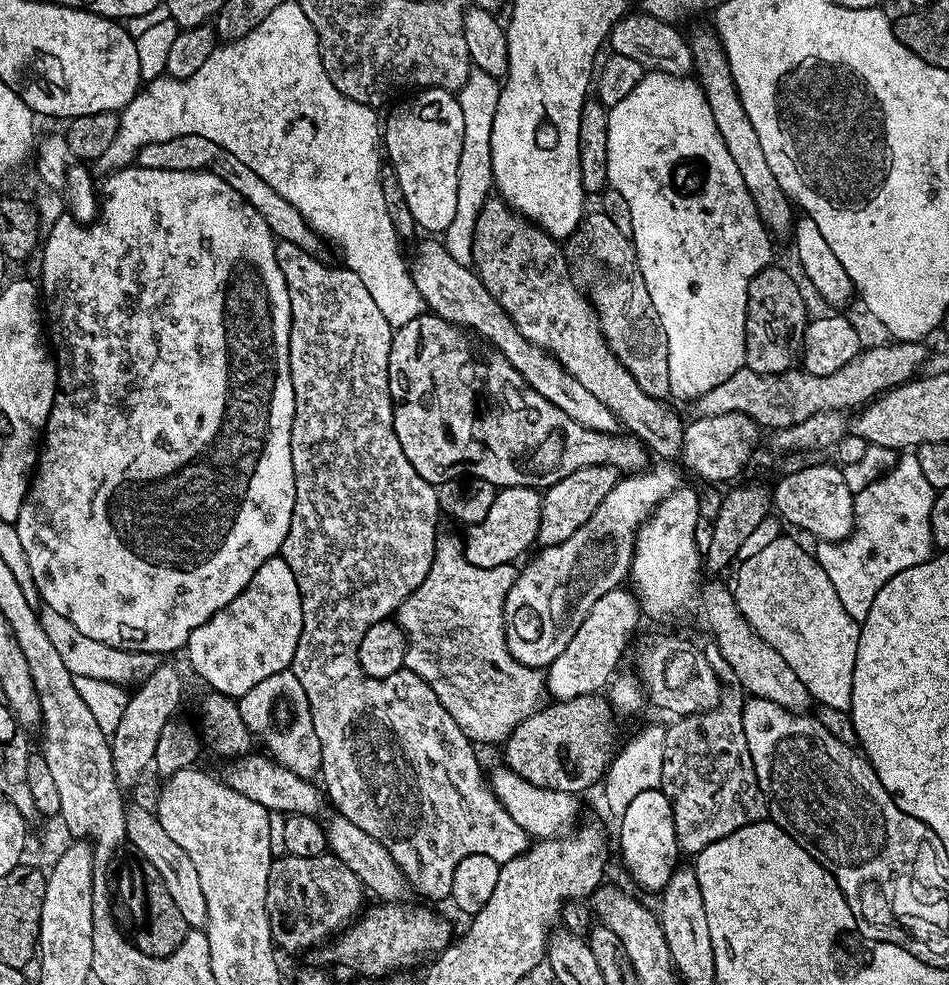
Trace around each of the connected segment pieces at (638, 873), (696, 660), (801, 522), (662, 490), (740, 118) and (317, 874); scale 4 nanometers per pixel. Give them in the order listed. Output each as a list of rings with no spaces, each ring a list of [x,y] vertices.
[[[659,788],[646,790],[626,806],[626,814],[619,817],[620,824],[620,856],[628,867],[628,872],[648,892],[663,892],[666,882],[670,882],[672,873],[678,867],[676,855],[680,852],[680,844],[676,841],[678,822],[674,818],[673,801],[664,797]]]
[[[652,636],[648,645],[640,652],[640,672],[638,679],[644,689],[644,695],[649,705],[661,708],[664,712],[677,712],[680,718],[691,716],[694,712],[710,712],[720,700],[720,680],[712,669],[712,664],[704,660],[700,664],[700,656],[696,648],[688,640],[679,640],[676,636]]]
[[[827,462],[810,469],[800,469],[796,474],[781,476],[776,480],[774,508],[779,519],[784,522],[789,520],[794,527],[817,536],[815,539],[820,542],[844,540],[856,526],[852,505],[854,494],[850,486],[846,486],[843,471],[833,464]]]
[[[660,462],[660,465],[649,467],[639,474],[628,474],[617,479],[616,485],[606,494],[602,506],[590,514],[590,518],[566,542],[558,542],[549,548],[541,547],[540,553],[523,569],[519,569],[514,586],[510,586],[508,597],[504,600],[504,639],[508,642],[510,654],[518,663],[527,668],[547,669],[549,664],[570,646],[574,630],[582,626],[582,618],[590,614],[590,608],[602,594],[621,587],[629,577],[632,567],[632,555],[636,549],[636,533],[640,531],[654,509],[681,487],[680,472],[671,468],[671,463]]]
[[[712,30],[691,33],[690,43],[694,72],[698,77],[700,87],[704,90],[704,97],[710,106],[710,114],[714,114],[714,122],[726,142],[726,150],[730,150],[730,156],[737,163],[738,170],[742,173],[742,182],[746,182],[746,190],[750,190],[750,198],[754,198],[754,206],[765,228],[773,237],[791,237],[794,225],[793,201],[788,199],[782,186],[778,186],[778,178],[774,178],[770,165],[766,162],[766,154],[762,152],[758,134],[754,132],[754,126],[750,124],[750,118],[740,101],[740,92],[730,74],[730,66],[724,48],[720,45],[719,35]]]
[[[285,854],[275,857],[266,886],[266,914],[273,945],[281,953],[300,952],[322,943],[327,936],[335,937],[341,929],[352,924],[361,911],[364,896],[366,889],[354,870],[334,855],[298,858]]]

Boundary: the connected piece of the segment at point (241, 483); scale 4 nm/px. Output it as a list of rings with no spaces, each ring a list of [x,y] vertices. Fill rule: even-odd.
[[[129,166],[118,168],[107,177],[108,180],[102,184],[102,199],[100,200],[100,211],[95,220],[90,224],[79,224],[70,214],[60,216],[51,221],[46,239],[42,244],[44,257],[40,260],[40,276],[42,281],[42,296],[46,301],[46,320],[50,325],[50,348],[54,353],[56,362],[56,387],[58,389],[52,409],[48,415],[48,421],[44,427],[42,447],[38,452],[38,463],[34,469],[34,475],[30,481],[28,496],[24,499],[25,511],[18,514],[16,529],[18,539],[22,542],[22,550],[26,550],[26,562],[30,562],[30,574],[34,574],[36,589],[40,591],[40,599],[50,610],[62,614],[62,618],[70,618],[86,638],[94,638],[94,642],[106,642],[106,646],[114,646],[131,652],[176,652],[185,647],[194,630],[202,626],[202,622],[209,620],[218,610],[222,610],[254,578],[258,566],[266,562],[271,556],[277,555],[280,547],[284,545],[286,534],[290,530],[290,522],[294,514],[294,498],[296,497],[296,482],[294,466],[292,465],[292,419],[296,413],[296,399],[294,398],[292,379],[290,378],[290,350],[292,330],[292,311],[290,310],[289,290],[286,286],[284,272],[276,261],[277,239],[273,236],[270,226],[266,226],[266,218],[250,206],[238,194],[238,190],[230,190],[222,178],[218,178],[209,172],[191,172],[190,170],[150,170],[149,168],[138,168]],[[148,192],[152,198],[162,202],[176,202],[176,210],[180,208],[180,216],[148,216]]]

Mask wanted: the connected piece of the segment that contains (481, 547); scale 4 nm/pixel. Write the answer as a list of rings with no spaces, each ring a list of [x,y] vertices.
[[[502,488],[497,491],[494,506],[490,514],[477,524],[467,525],[462,554],[474,566],[493,568],[503,564],[512,564],[527,550],[537,543],[536,535],[542,518],[542,496],[535,488]]]

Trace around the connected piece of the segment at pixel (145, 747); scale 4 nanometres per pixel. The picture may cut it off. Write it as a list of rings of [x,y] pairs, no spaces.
[[[164,662],[158,670],[154,670],[154,674],[150,674],[150,678],[144,680],[143,684],[129,695],[121,721],[110,735],[114,770],[121,785],[132,784],[136,776],[142,775],[147,768],[149,771],[158,746],[158,734],[162,734],[162,726],[166,726],[169,720],[177,715],[176,707],[180,704],[180,691],[183,688],[179,670],[174,665]]]

